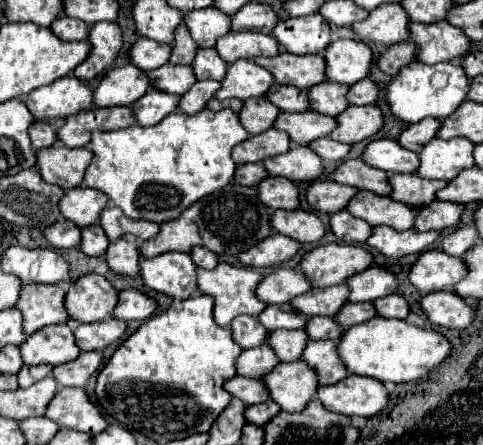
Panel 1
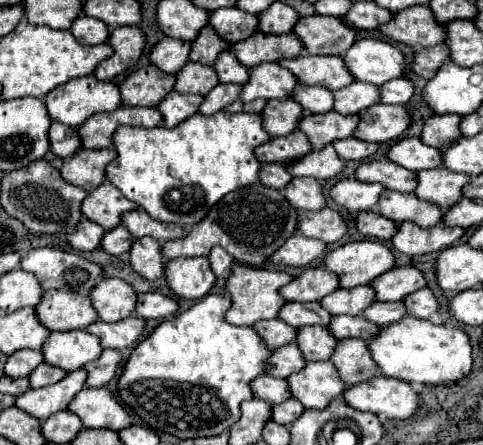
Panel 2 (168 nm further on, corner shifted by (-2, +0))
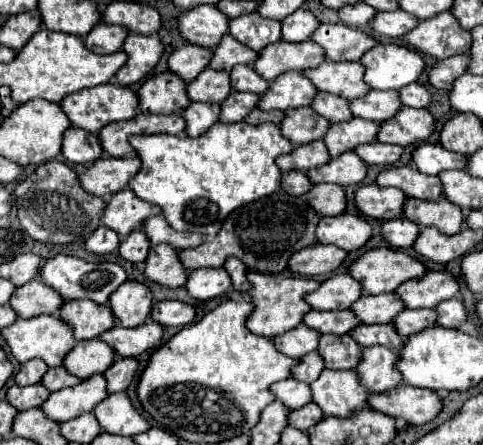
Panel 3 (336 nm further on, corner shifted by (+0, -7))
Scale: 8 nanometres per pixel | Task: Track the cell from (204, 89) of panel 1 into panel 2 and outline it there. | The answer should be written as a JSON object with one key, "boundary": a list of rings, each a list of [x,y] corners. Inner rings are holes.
{"boundary":[[[218,84],[202,102],[200,112],[210,116],[216,114],[220,110],[224,110],[228,104],[232,104],[234,100],[238,100],[240,96],[240,84]]]}

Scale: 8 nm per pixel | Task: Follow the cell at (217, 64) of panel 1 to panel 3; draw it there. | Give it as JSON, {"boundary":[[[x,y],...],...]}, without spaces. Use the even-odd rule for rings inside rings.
{"boundary":[[[234,65],[230,71],[230,85],[236,91],[250,91],[250,93],[262,93],[268,87],[268,81],[264,81],[250,65]]]}

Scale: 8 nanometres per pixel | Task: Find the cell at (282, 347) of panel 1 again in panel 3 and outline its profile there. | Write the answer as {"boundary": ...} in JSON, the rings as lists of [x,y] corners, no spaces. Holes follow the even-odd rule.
{"boundary":[[[320,335],[316,351],[328,369],[354,369],[360,349],[350,335]]]}

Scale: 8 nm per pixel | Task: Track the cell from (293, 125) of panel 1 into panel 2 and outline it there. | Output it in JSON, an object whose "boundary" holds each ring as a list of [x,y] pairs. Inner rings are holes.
{"boundary":[[[326,112],[326,114],[308,114],[300,122],[300,130],[310,138],[310,144],[314,150],[324,148],[326,144],[332,144],[334,140],[350,138],[360,122],[360,116],[344,116],[338,112]]]}

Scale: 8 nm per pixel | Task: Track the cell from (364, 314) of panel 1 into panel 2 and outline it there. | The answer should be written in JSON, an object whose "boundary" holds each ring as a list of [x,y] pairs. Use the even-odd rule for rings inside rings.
{"boundary":[[[376,302],[372,304],[362,316],[370,322],[376,322],[380,326],[388,326],[388,324],[394,324],[396,320],[402,320],[406,316],[406,306],[400,304],[400,302]]]}

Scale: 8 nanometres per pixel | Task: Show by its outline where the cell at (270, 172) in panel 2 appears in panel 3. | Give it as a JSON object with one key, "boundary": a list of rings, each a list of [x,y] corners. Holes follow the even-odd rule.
{"boundary":[[[286,171],[282,173],[282,191],[286,191],[288,195],[304,195],[308,189],[312,187],[312,183],[306,179],[304,173],[300,171]]]}

